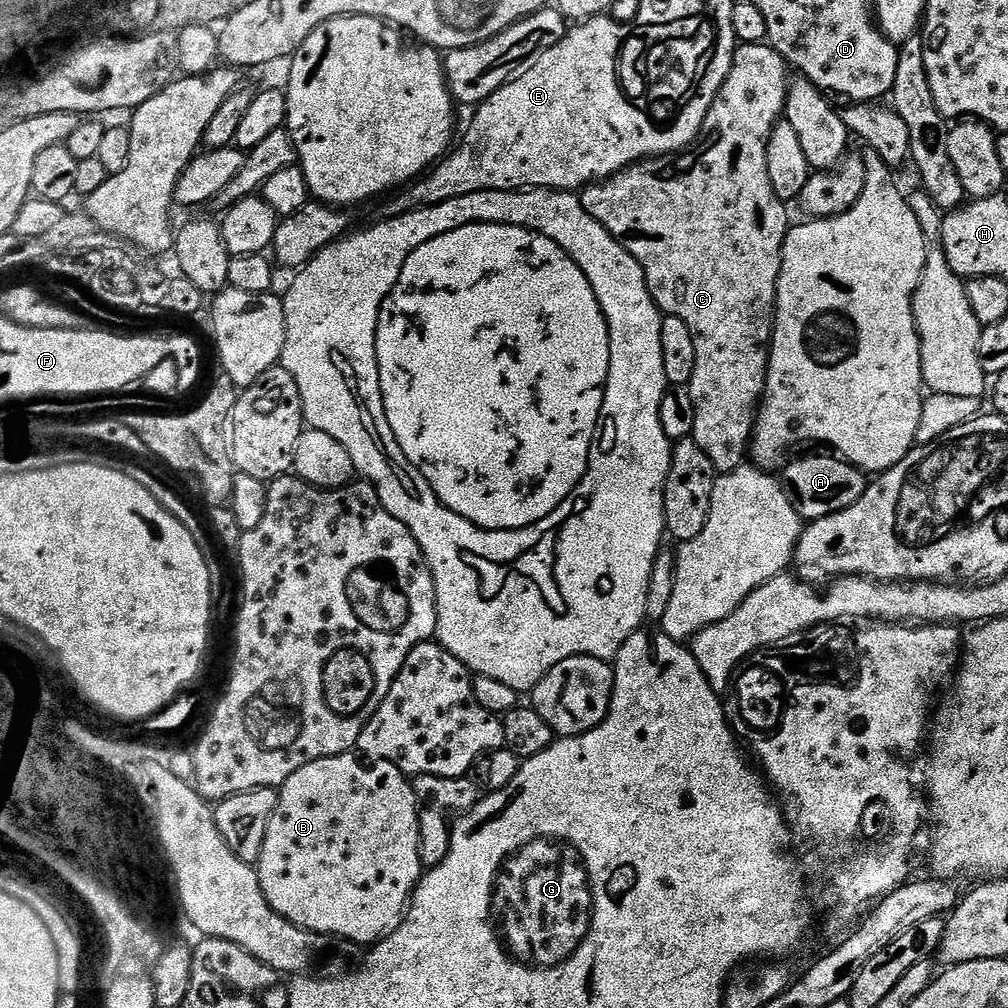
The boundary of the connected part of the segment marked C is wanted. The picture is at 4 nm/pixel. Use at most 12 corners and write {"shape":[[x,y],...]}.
{"shape":[[740,44],[695,144],[579,193],[698,362],[691,439],[749,455],[790,221],[789,65]]}

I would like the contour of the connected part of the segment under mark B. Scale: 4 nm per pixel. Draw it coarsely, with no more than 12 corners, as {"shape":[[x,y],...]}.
{"shape":[[398,766],[278,789],[255,870],[282,918],[371,946],[425,871]]}

